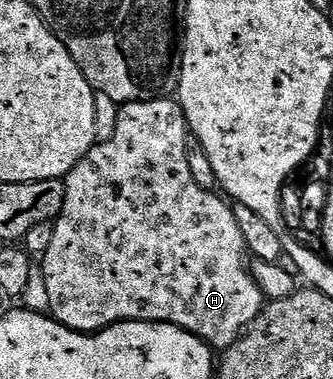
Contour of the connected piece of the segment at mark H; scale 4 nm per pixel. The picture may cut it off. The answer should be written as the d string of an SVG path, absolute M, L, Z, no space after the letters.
M162 97L154 100L141 100L119 107L116 118L116 132L108 142L95 143L94 147L80 158L80 162L64 177L66 193L64 206L58 219L53 221L54 233L52 246L48 246L46 255L41 257L42 284L46 287L46 300L50 303L49 315L59 324L68 326L77 332L101 332L113 324L122 324L126 320L147 320L157 324L174 324L194 336L199 336L211 349L225 350L232 347L250 327L250 323L264 307L264 297L260 286L248 267L248 253L244 246L244 237L240 234L240 226L236 226L233 207L217 191L202 189L192 178L191 167L188 166L186 143L188 141L188 125L182 105L177 99Z

